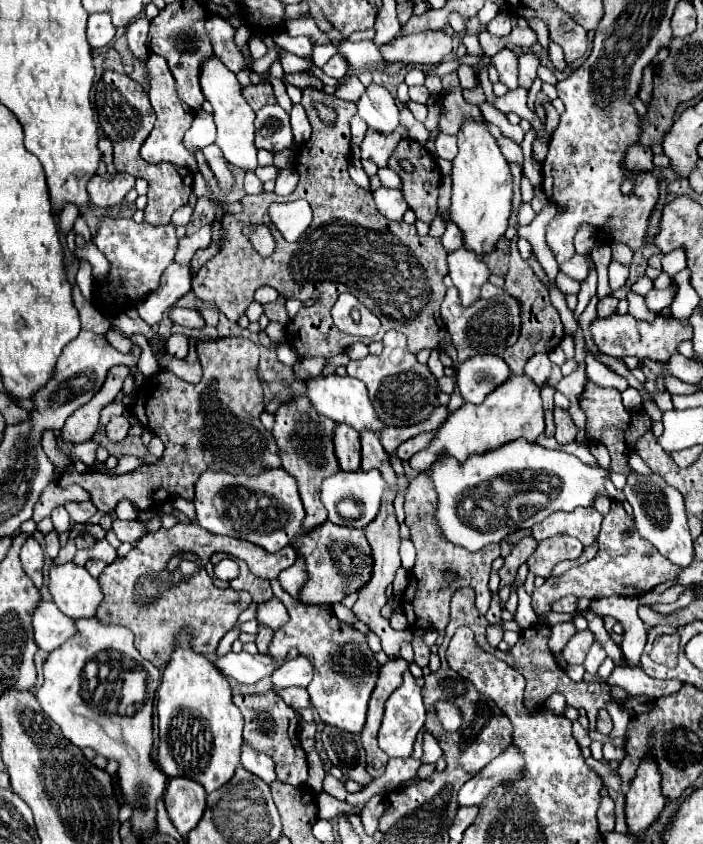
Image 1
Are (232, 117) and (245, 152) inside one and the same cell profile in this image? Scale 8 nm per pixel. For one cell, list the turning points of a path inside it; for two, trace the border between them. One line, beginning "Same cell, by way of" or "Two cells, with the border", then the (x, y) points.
Same cell, by way of (238, 135)

